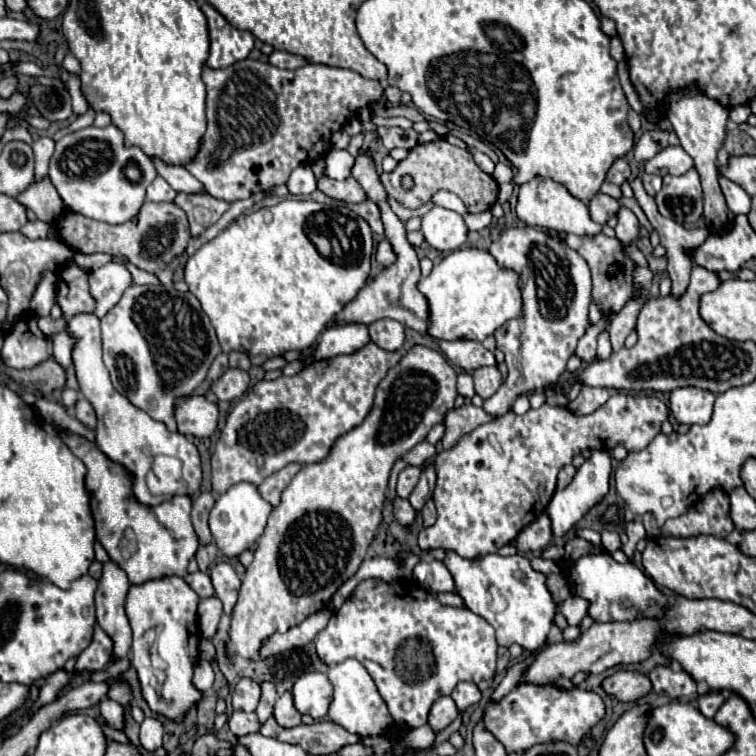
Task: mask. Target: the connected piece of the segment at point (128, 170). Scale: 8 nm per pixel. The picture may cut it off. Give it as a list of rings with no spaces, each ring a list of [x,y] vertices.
[[[90,125],[56,141],[48,175],[70,211],[104,223],[126,223],[138,215],[146,201],[146,185],[158,173],[140,147],[124,145],[124,133],[116,125]]]

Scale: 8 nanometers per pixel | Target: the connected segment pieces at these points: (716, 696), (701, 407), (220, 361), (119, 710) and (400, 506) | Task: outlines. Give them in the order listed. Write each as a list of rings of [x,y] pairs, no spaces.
[[[710,691],[708,695],[700,697],[700,713],[708,719],[712,719],[716,715],[716,711],[720,709],[720,705],[724,703],[724,695],[720,691]]]
[[[682,387],[670,393],[670,411],[678,423],[704,425],[712,417],[714,393],[698,387]]]
[[[220,353],[214,361],[212,361],[212,365],[210,365],[210,369],[208,369],[208,379],[218,379],[224,371],[228,369],[228,355],[226,353]]]
[[[106,697],[106,699],[100,701],[100,715],[104,717],[104,721],[106,721],[112,729],[122,731],[124,725],[126,725],[126,709],[124,709],[118,701],[114,701],[114,699],[110,699],[110,697]]]
[[[394,499],[394,517],[402,527],[412,527],[416,521],[416,509],[410,505],[408,499]]]

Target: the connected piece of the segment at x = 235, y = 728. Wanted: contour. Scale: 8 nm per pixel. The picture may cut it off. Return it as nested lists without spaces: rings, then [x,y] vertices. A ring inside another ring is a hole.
[[[234,711],[234,713],[228,717],[228,725],[230,725],[230,731],[232,731],[236,737],[250,735],[250,733],[256,733],[256,731],[260,729],[256,715],[254,715],[254,713],[244,713],[244,711]]]

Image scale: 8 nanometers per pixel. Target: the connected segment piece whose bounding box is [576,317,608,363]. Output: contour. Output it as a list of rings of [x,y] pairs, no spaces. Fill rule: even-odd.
[[[602,317],[602,319],[600,319],[596,325],[591,326],[590,329],[584,333],[584,337],[578,341],[576,355],[578,355],[584,363],[588,363],[588,361],[592,361],[592,359],[596,357],[597,337],[607,325],[607,320]]]

